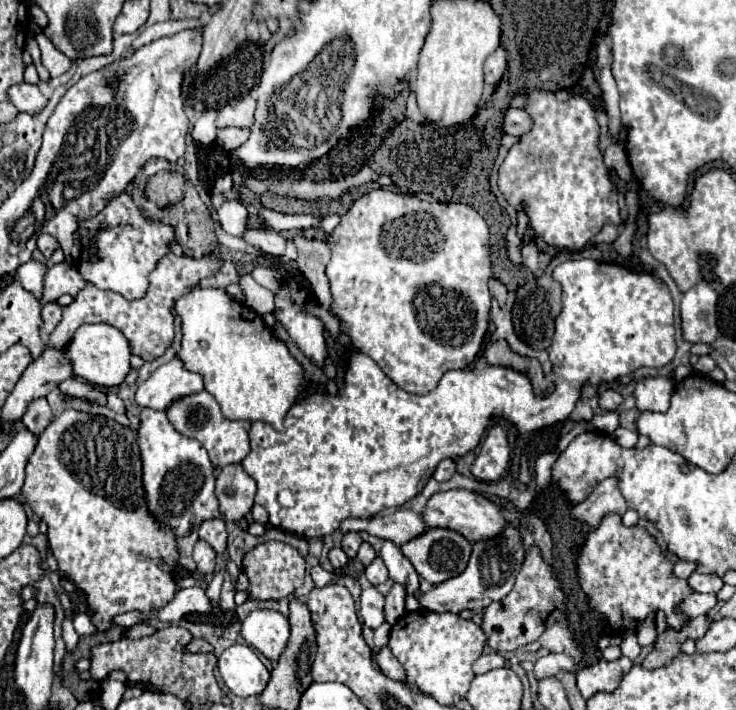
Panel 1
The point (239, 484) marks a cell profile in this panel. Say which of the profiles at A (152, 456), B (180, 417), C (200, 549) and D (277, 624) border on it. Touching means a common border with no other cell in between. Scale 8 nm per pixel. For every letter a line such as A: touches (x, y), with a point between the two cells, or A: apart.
A: touches (217, 496)
B: touches (229, 463)
C: apart
D: apart

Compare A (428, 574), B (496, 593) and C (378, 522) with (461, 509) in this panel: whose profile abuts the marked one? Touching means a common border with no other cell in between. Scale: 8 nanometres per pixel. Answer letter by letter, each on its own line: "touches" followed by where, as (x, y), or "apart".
A: touches (452, 529)
B: touches (494, 537)
C: touches (424, 521)

